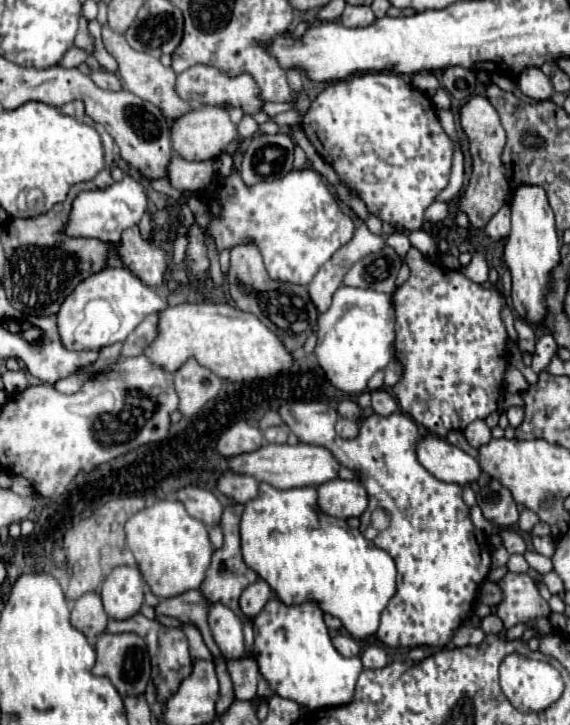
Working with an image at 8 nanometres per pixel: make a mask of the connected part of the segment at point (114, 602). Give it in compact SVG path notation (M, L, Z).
M116 566L104 578L100 590L104 610L110 618L130 618L142 606L142 574L136 566Z

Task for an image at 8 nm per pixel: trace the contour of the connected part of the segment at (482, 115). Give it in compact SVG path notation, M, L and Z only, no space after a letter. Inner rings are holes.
M474 96L462 106L460 124L470 140L470 154L472 154L472 176L466 194L460 198L460 208L468 214L472 226L484 228L492 220L492 216L506 204L508 196L508 182L502 174L502 164L500 164L500 154L506 144L506 132L500 124L496 108L488 102L488 98L482 96Z

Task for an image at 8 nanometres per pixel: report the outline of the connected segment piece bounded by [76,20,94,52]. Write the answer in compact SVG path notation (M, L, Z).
M82 20L82 22L80 22L80 32L78 32L78 36L76 36L76 46L92 52L92 50L94 50L94 48L92 48L92 38L90 38L86 26L88 26L88 22Z

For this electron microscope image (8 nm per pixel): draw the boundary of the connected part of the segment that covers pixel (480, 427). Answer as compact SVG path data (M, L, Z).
M476 420L476 422L470 422L464 430L464 436L468 440L468 444L472 448L480 448L484 444L488 444L492 440L492 434L490 434L490 428L486 426L484 420Z

